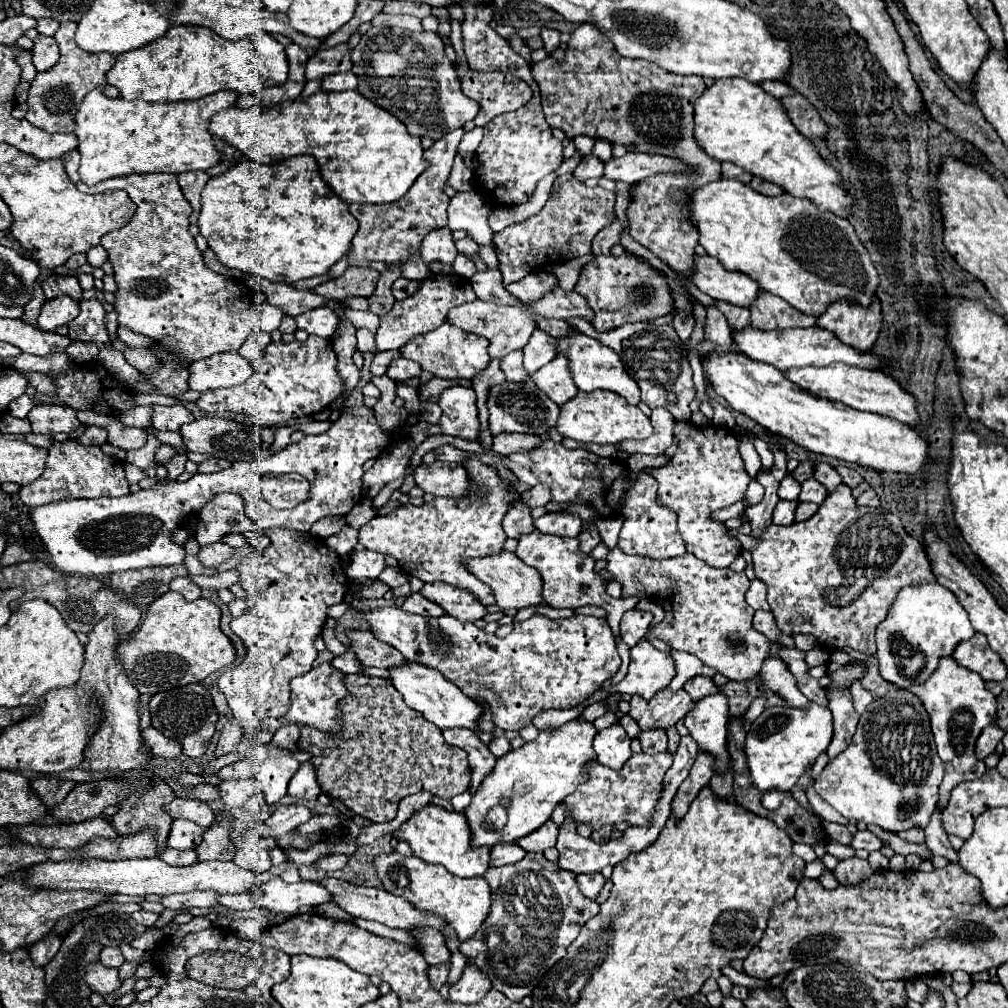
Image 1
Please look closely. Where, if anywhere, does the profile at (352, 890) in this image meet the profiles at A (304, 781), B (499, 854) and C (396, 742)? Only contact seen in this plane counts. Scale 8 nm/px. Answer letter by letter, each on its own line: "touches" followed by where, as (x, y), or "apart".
A: apart
B: apart
C: apart

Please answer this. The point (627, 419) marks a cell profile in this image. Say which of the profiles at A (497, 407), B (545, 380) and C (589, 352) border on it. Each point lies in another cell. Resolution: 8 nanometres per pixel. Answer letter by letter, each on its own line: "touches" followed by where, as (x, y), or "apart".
A: touches (558, 415)
B: touches (570, 399)
C: touches (613, 391)

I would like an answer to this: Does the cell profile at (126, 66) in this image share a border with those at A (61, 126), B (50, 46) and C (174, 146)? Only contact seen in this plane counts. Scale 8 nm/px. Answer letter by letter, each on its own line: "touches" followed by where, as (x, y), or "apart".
A: touches (108, 82)
B: apart
C: touches (178, 100)

